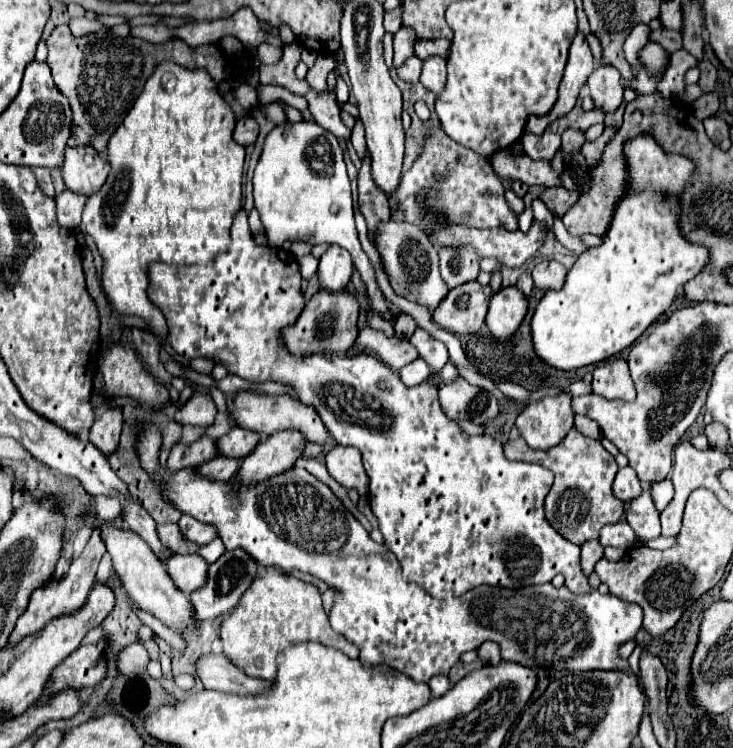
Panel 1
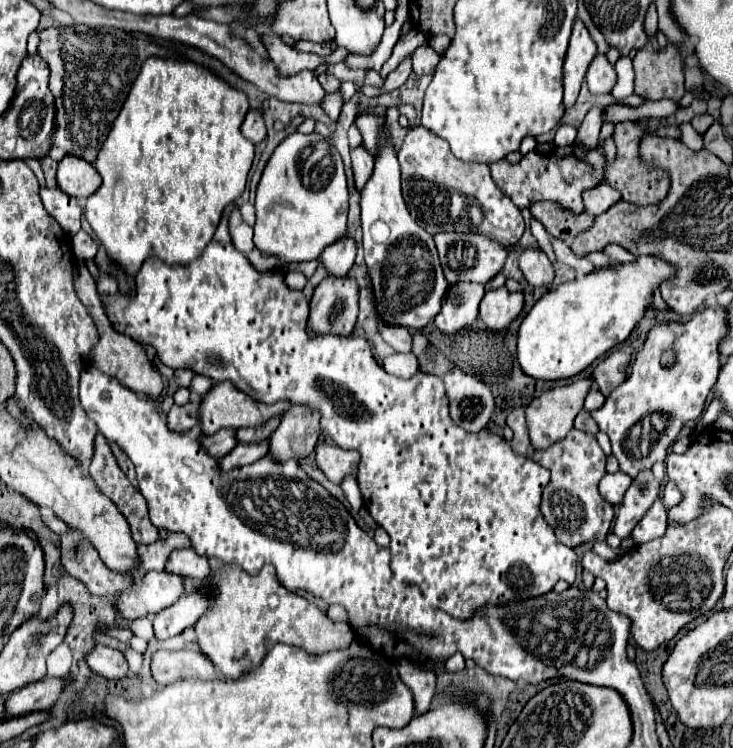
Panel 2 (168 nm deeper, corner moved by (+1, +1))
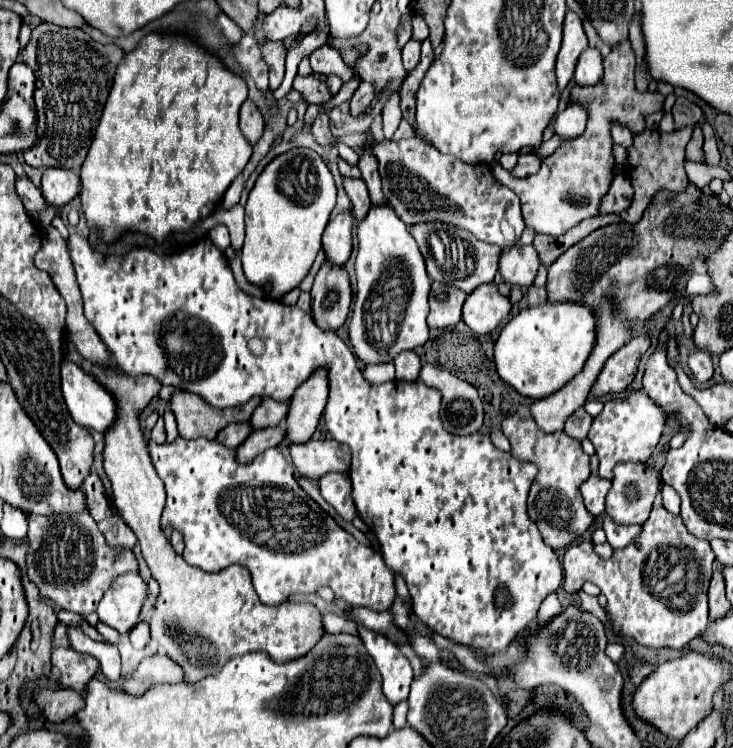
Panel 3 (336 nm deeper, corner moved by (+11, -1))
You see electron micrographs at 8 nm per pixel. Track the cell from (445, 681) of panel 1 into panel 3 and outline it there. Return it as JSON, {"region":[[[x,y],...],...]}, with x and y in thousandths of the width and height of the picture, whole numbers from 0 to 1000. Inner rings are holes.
{"region":[[[548,936],[548,939],[543,939],[540,947],[538,947],[538,973],[554,971],[554,955],[557,955],[557,939]]]}

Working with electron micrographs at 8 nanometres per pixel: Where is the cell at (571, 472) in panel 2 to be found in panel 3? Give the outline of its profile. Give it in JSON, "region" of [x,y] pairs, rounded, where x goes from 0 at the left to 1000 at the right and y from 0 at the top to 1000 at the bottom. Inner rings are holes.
{"region":[[[709,543],[701,553],[690,556],[685,561],[685,578],[696,588],[701,612],[720,615],[734,623],[734,636],[720,663],[723,693],[731,698],[742,725],[750,733],[775,733],[775,727],[786,725],[810,698],[810,690],[797,679],[797,668],[791,663],[791,650],[805,636],[805,610],[794,602],[789,588],[778,586],[769,578],[737,578],[720,551],[720,543]]]}

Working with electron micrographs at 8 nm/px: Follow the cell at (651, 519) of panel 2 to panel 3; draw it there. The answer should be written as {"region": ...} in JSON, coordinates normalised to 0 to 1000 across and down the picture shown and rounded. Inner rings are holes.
{"region":[[[828,687],[824,689],[821,706],[825,710],[828,725],[835,733],[857,730],[873,714],[873,703],[840,701]]]}

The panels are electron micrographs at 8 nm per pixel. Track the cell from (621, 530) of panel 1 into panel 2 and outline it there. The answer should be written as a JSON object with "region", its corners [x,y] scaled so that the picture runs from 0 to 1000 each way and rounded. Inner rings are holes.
{"region":[[[873,628],[862,642],[859,652],[846,671],[838,695],[838,714],[846,719],[857,719],[865,703],[876,695],[876,690],[887,682],[892,668],[900,663],[900,644],[892,639],[887,628]]]}

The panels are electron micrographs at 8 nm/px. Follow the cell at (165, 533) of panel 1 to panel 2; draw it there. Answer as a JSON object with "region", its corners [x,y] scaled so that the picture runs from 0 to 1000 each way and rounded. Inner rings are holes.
{"region":[[[134,580],[131,583],[131,604],[128,612],[123,618],[123,636],[126,642],[134,647],[134,652],[161,676],[161,682],[169,687],[169,693],[177,701],[177,711],[180,711],[180,722],[186,727],[207,727],[216,722],[216,706],[210,701],[205,701],[205,693],[199,687],[199,671],[194,666],[194,660],[186,658],[186,652],[177,647],[177,642],[169,636],[169,631],[161,626],[156,607],[150,604],[147,591]]]}

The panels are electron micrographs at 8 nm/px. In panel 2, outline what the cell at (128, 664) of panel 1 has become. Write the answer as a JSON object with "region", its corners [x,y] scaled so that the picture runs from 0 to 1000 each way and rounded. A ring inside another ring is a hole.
{"region":[[[128,864],[123,874],[117,874],[117,888],[120,893],[142,906],[169,906],[175,901],[172,882],[166,880],[164,869],[147,866],[147,864]]]}

